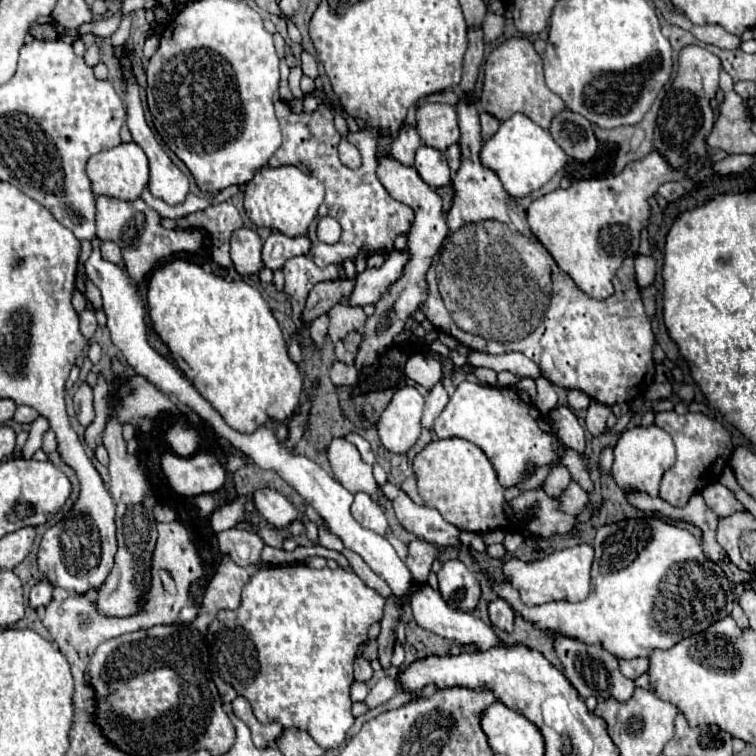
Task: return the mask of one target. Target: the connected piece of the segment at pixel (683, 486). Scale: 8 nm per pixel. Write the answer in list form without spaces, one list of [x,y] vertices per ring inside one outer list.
[[[661,411],[655,415],[655,425],[663,425],[663,429],[673,437],[677,449],[677,461],[661,481],[661,499],[673,507],[683,507],[695,489],[703,489],[705,485],[719,481],[733,453],[731,437],[719,421],[709,419],[703,413],[677,415],[675,411]]]

